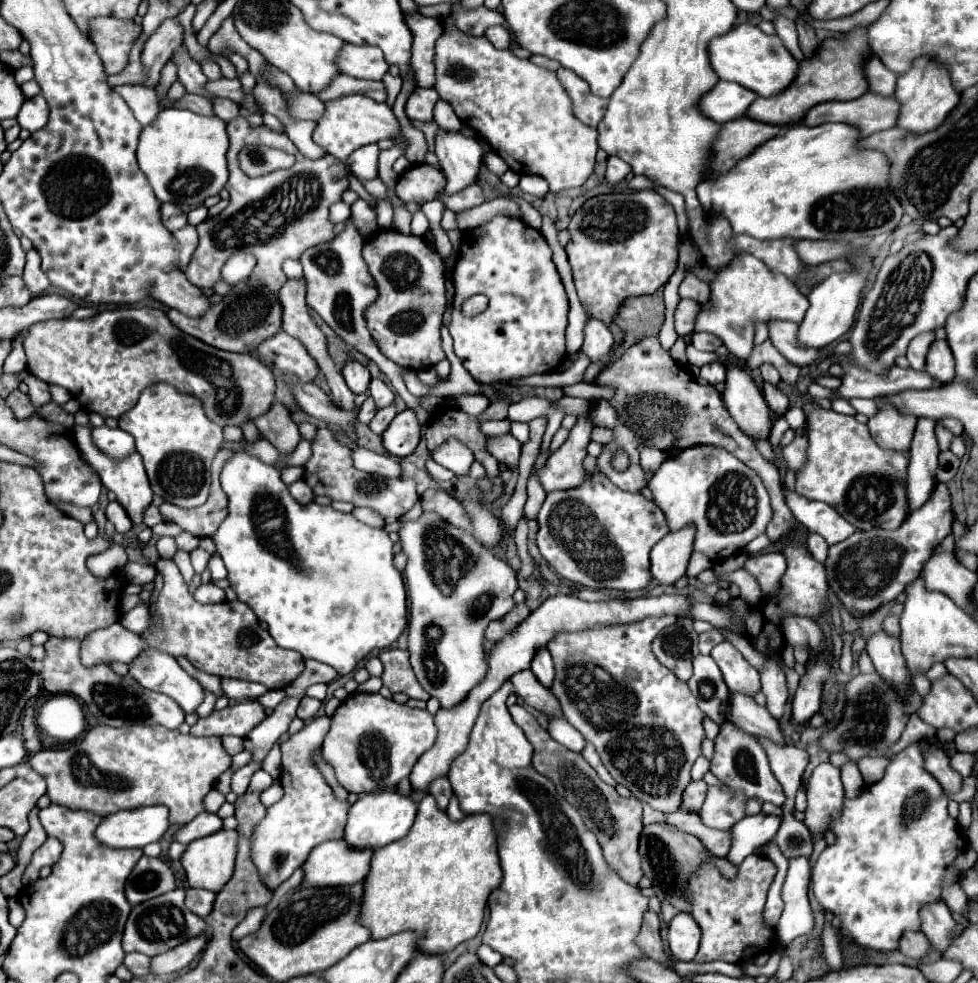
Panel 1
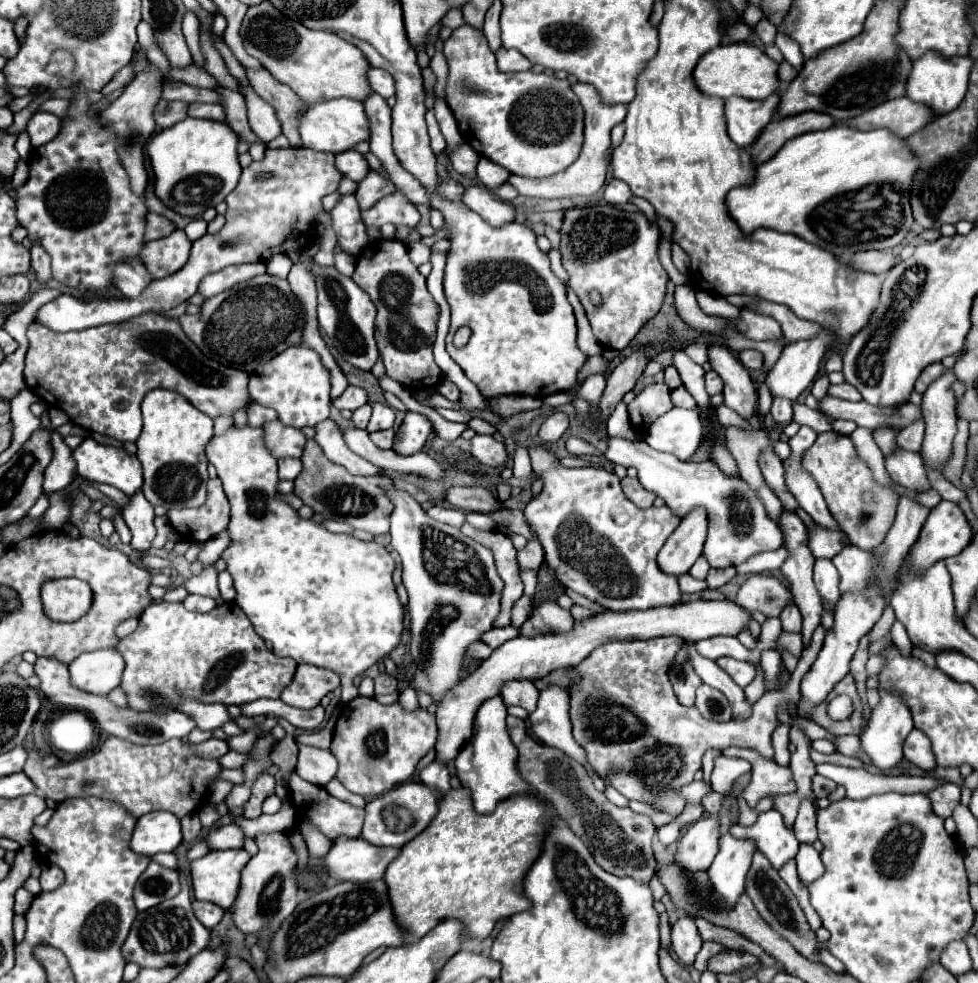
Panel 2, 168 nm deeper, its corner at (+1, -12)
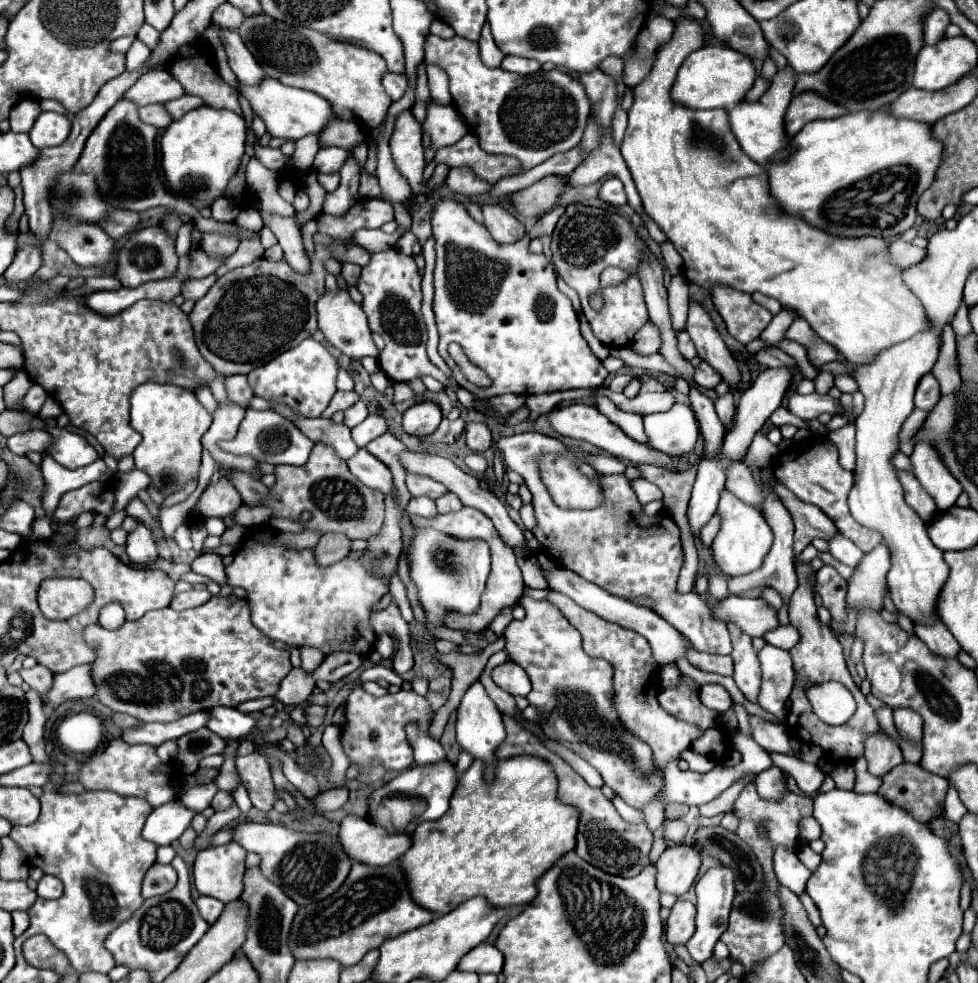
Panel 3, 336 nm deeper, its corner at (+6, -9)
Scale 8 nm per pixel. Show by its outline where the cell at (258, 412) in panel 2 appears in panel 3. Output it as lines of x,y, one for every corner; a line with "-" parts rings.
230,375
226,377
226,393
228,393
228,399
242,405
242,407
248,407
248,401
252,399
252,389
246,381
244,375

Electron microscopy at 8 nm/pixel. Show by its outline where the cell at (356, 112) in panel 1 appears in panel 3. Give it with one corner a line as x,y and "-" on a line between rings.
272,77
262,79
256,87
238,85
238,91
250,103
252,111
266,123
268,133
278,139
298,141
298,139
306,137
308,133
320,133
324,129
324,125
328,123
328,119
336,117
330,103
326,99
322,99
320,95
314,95
312,91
282,85
278,79
272,79

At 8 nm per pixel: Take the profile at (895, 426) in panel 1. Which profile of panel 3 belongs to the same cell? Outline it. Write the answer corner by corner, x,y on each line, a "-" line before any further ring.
898,471
898,477
900,477
900,483
904,487
908,505
920,515
920,519
924,519
924,523
930,523
936,517
936,513
938,513
936,503
932,501
932,497
920,487
918,479
912,473

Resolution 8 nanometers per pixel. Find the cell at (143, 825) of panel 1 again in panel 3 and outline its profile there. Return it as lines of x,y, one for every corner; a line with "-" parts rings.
180,801
164,803
156,807
144,825
144,839
154,841
156,845
170,845
180,839
180,835
190,827
196,811
184,807

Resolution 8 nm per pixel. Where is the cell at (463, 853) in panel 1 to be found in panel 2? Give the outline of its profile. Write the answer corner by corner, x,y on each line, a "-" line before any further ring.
459,788
449,790
449,794
439,800
437,808
439,810
433,822
411,842
407,842
399,850
399,856
387,866
385,884
391,898
395,922
405,934
409,934
413,940
419,940
439,922
455,918
463,922
465,940
485,940
497,920
509,918
511,914
529,908
529,900
521,896
519,886
531,862
541,852
545,820
549,816
545,812
547,806
543,806
537,796
515,796
501,802
493,814
481,816
473,812
469,790

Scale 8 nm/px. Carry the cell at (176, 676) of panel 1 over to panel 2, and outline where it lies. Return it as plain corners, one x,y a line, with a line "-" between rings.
181,698
181,706
177,708
189,718
197,722
197,728
201,730
213,730
221,728
229,718
227,708
223,704
205,704
205,702
193,702
191,698

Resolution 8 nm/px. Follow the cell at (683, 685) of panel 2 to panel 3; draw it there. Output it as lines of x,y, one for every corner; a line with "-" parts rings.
680,683
680,687
676,687
676,689
660,691
658,703
670,715
676,715
676,719
682,719
686,723
700,727
700,731
714,727
716,719
718,719
718,713
708,711
708,707
704,707
700,703
696,691
692,691
692,687
688,687
686,683

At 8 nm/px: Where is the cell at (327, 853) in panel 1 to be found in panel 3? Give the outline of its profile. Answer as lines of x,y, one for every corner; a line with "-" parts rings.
346,815
340,823
340,843
354,861
388,865
410,849
412,835
388,833
384,827
374,827
368,817

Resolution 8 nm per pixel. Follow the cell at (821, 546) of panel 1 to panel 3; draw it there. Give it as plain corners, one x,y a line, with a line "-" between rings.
824,565
818,573
818,593
822,597
824,607
830,611
834,621
844,621
846,619
846,579
840,577
840,573
830,567

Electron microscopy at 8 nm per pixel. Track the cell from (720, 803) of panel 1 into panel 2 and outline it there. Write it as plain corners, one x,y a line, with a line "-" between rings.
715,816
697,820
679,840
675,862
687,870
707,870
719,850
719,820

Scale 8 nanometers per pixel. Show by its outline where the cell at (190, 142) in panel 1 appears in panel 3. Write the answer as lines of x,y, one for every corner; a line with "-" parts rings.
202,105
188,111
182,119
172,121
162,135
162,167
168,185
174,193
186,199
212,203
222,195
228,179
236,173
246,151
246,121
242,115
228,109

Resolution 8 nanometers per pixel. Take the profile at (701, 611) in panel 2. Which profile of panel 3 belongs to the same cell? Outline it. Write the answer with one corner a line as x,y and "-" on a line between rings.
734,597
720,601
714,609
714,617
724,619
724,623
732,621
740,625
744,633
750,637
764,637
766,631
780,627
778,609
772,609
764,599
750,599
750,597

